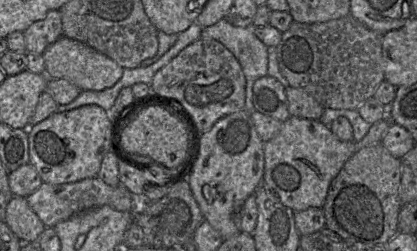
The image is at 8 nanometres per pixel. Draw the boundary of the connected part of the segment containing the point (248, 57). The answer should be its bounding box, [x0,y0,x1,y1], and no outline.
[201,19,268,114]

